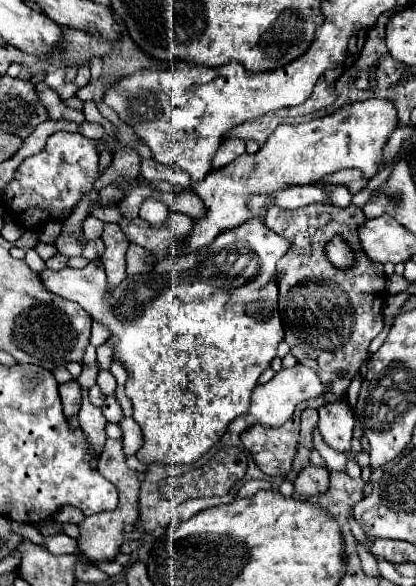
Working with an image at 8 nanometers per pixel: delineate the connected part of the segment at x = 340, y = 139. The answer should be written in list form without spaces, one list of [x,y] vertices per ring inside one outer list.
[[[367,99],[351,103],[327,115],[323,119],[313,119],[299,125],[279,125],[275,133],[267,139],[255,155],[241,155],[229,165],[215,169],[205,181],[195,183],[193,191],[201,197],[207,207],[203,219],[195,219],[193,233],[187,241],[187,253],[209,245],[221,231],[237,227],[253,217],[249,211],[249,195],[269,195],[273,197],[279,189],[309,185],[345,167],[359,167],[365,175],[375,175],[383,159],[383,147],[397,127],[397,111],[393,103],[381,99]]]

